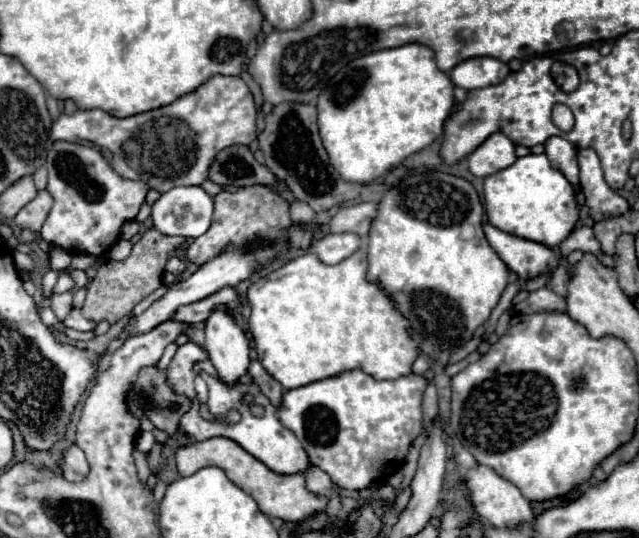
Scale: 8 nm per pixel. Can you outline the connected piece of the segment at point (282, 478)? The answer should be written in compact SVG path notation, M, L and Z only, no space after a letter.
M215 436L203 442L189 442L185 448L177 450L177 468L181 476L191 476L193 472L205 466L225 468L229 480L233 480L239 488L249 492L249 496L255 498L261 512L265 512L271 518L281 518L283 522L301 522L313 514L323 512L329 502L327 498L317 496L305 488L303 474L277 474L269 470L263 462L253 458L249 452L245 452L237 442L223 436Z

